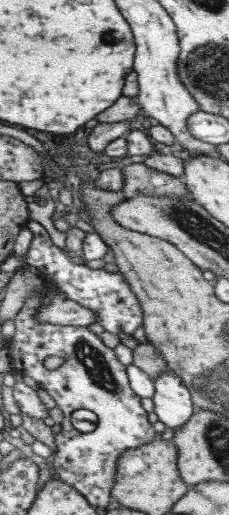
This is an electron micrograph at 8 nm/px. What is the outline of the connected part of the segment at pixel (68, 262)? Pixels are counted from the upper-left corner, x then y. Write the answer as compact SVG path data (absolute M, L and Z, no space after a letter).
M30 218L25 226L32 229L34 233L34 240L30 241L30 248L27 252L27 265L41 269L42 273L49 277L66 294L67 298L97 312L99 314L98 323L105 331L117 335L118 333L133 335L137 327L144 323L144 310L141 307L140 298L128 284L124 273L121 273L120 270L109 272L103 268L85 269L83 264L74 262L67 253L51 241L51 235L41 223Z

